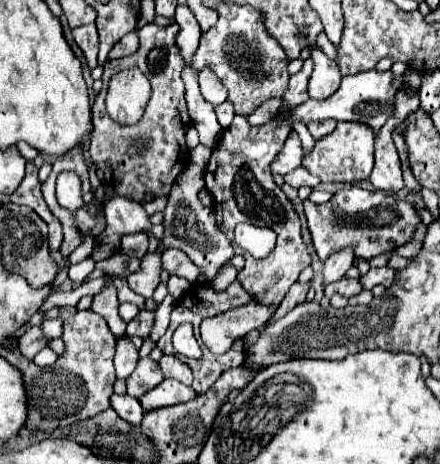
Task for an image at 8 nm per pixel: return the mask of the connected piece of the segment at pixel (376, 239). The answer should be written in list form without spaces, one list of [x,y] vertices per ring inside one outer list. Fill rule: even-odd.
[[[361,187],[341,189],[327,203],[316,204],[306,199],[303,206],[307,221],[319,221],[319,225],[309,225],[309,233],[321,261],[331,257],[333,251],[345,249],[345,245],[353,245],[353,251],[361,259],[371,259],[375,255],[393,251],[413,237],[415,225],[419,223],[413,205],[399,201],[393,195],[367,191]]]

